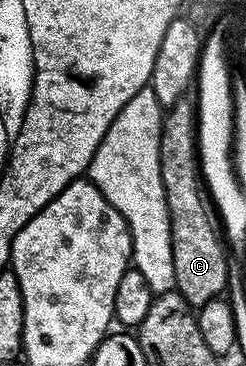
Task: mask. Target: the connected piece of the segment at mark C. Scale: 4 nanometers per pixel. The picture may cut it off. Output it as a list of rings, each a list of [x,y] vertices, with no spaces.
[[[185,96],[177,100],[177,104],[164,113],[159,159],[171,221],[175,289],[192,308],[198,308],[209,300],[220,297],[228,289],[229,255],[223,251],[224,243],[221,241],[220,231],[217,226],[215,231],[215,226],[211,223],[212,211],[209,209],[209,202],[204,194],[205,186],[201,181],[197,145],[197,102],[194,97],[191,99],[191,96]]]

